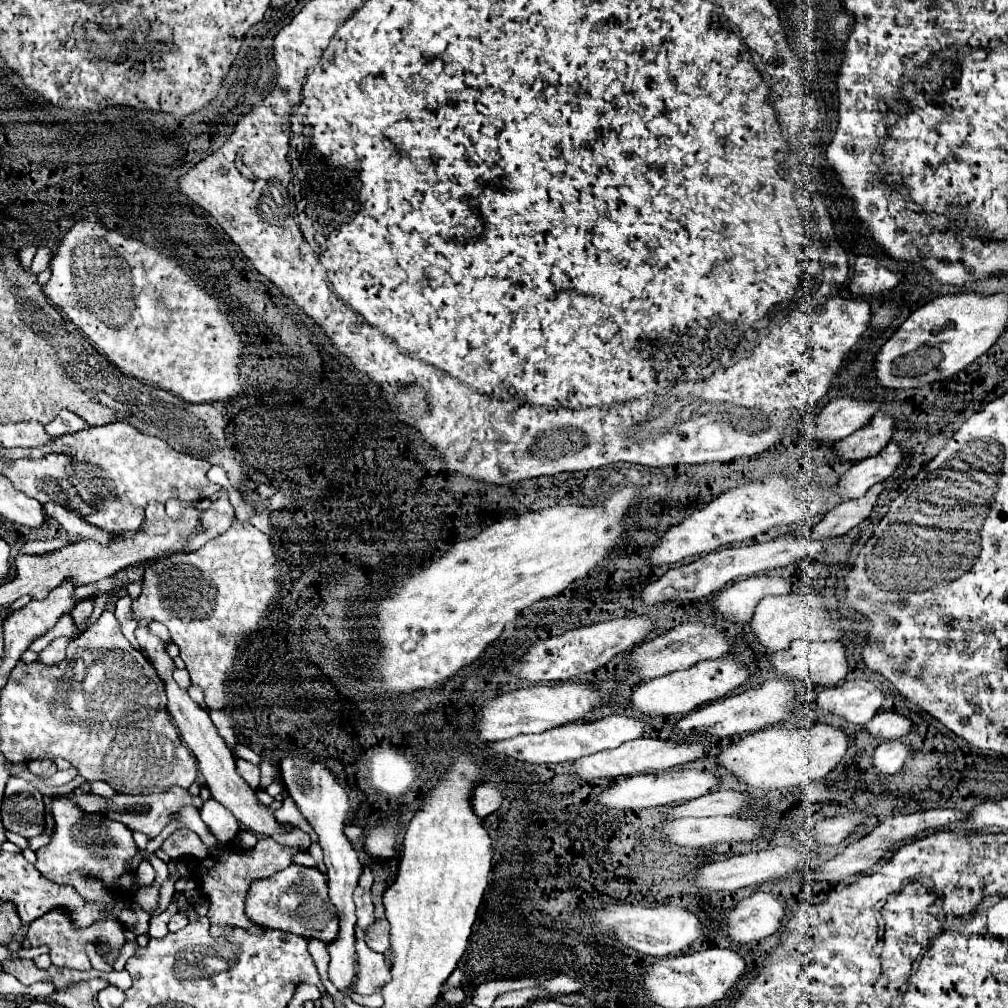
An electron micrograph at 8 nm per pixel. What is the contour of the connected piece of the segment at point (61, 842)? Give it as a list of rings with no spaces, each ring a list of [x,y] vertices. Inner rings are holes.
[[[54,799],[56,829],[48,847],[36,851],[36,869],[50,881],[60,885],[72,885],[86,901],[92,903],[114,903],[114,891],[118,891],[116,879],[128,875],[126,863],[138,853],[136,843],[128,827],[118,821],[106,821],[98,815],[82,813],[70,799]]]

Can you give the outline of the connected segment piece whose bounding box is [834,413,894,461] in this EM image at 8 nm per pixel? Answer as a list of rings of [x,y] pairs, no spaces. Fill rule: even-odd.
[[[876,413],[862,429],[858,429],[854,435],[838,441],[834,447],[836,457],[842,461],[860,461],[864,457],[874,455],[878,449],[886,447],[886,443],[892,437],[894,421],[892,417],[884,413]]]

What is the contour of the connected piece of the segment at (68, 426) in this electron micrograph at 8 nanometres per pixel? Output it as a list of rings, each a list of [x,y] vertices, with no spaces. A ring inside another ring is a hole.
[[[60,411],[58,417],[50,423],[44,425],[46,427],[46,433],[52,435],[52,437],[60,437],[64,433],[74,433],[74,431],[80,431],[82,427],[86,427],[86,423],[82,419],[78,419],[78,415],[74,415],[72,411]]]

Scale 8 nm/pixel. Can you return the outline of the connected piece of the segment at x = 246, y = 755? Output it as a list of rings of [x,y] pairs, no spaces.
[[[238,743],[236,745],[236,748],[235,748],[233,754],[238,758],[242,758],[242,759],[245,759],[245,760],[253,763],[256,766],[258,766],[258,764],[261,761],[259,755],[257,755],[248,746],[242,745],[240,743]]]

